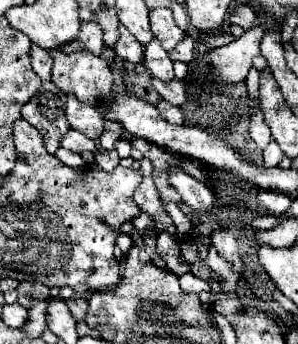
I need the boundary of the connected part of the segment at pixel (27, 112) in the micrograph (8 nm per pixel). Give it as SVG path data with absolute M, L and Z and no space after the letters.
M43 82L41 90L21 108L23 118L41 132L45 150L51 154L57 152L63 136L69 132L65 102L65 92L61 92L53 82Z

